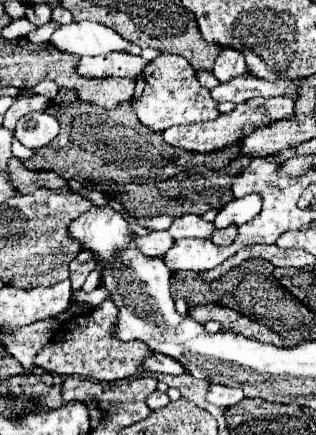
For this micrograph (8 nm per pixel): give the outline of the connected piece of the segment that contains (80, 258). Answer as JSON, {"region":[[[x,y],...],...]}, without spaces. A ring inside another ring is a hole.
{"region":[[[83,249],[73,261],[71,261],[71,285],[73,285],[73,289],[81,289],[81,285],[85,283],[85,279],[87,279],[87,275],[93,271],[97,267],[97,259],[95,259],[95,255],[91,253],[91,251],[87,251],[87,249]]]}

